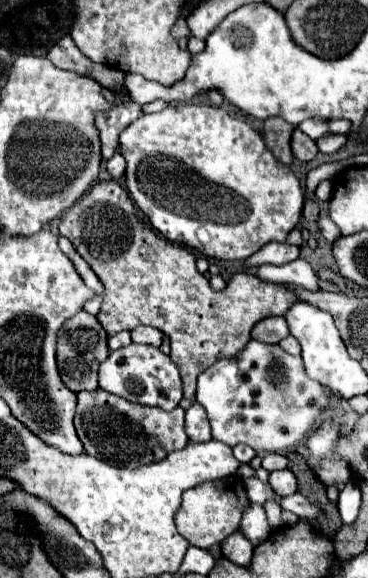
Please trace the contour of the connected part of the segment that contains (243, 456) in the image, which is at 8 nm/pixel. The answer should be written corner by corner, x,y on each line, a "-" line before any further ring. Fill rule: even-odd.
244,444
234,446
234,458
236,458
240,464
248,464
254,456
256,456
256,452
254,452
250,446
244,446

